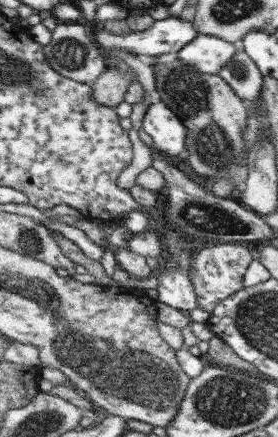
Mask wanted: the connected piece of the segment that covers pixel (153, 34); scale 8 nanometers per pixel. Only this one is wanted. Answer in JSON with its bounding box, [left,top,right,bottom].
[94,17,200,58]

